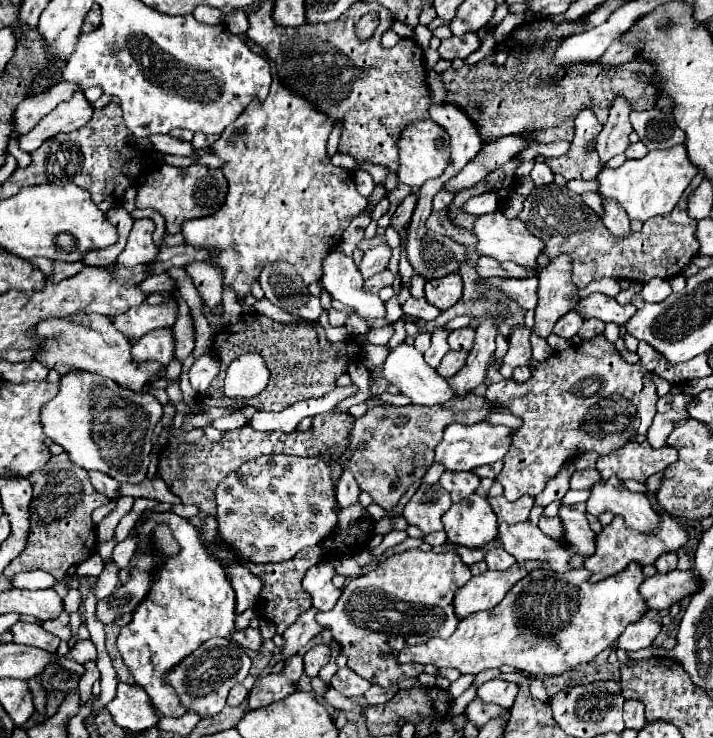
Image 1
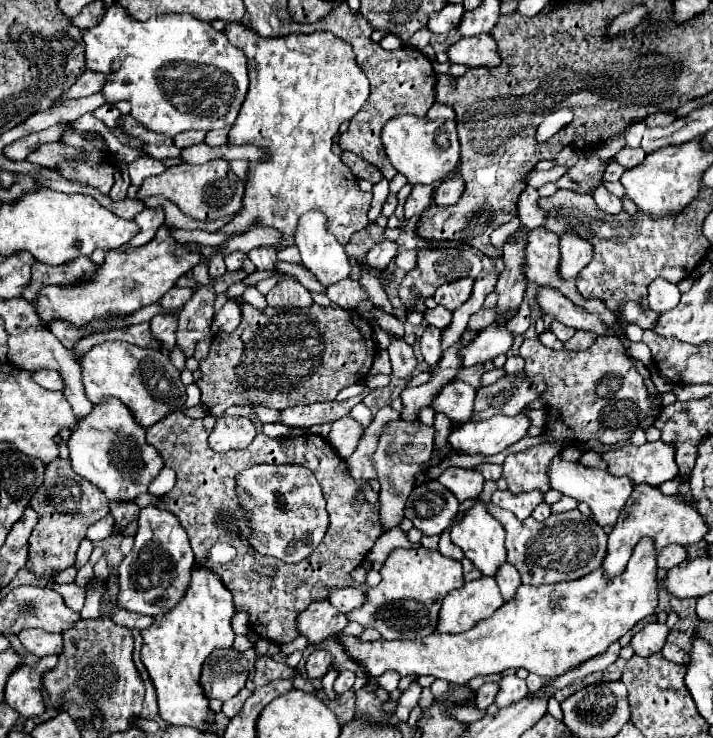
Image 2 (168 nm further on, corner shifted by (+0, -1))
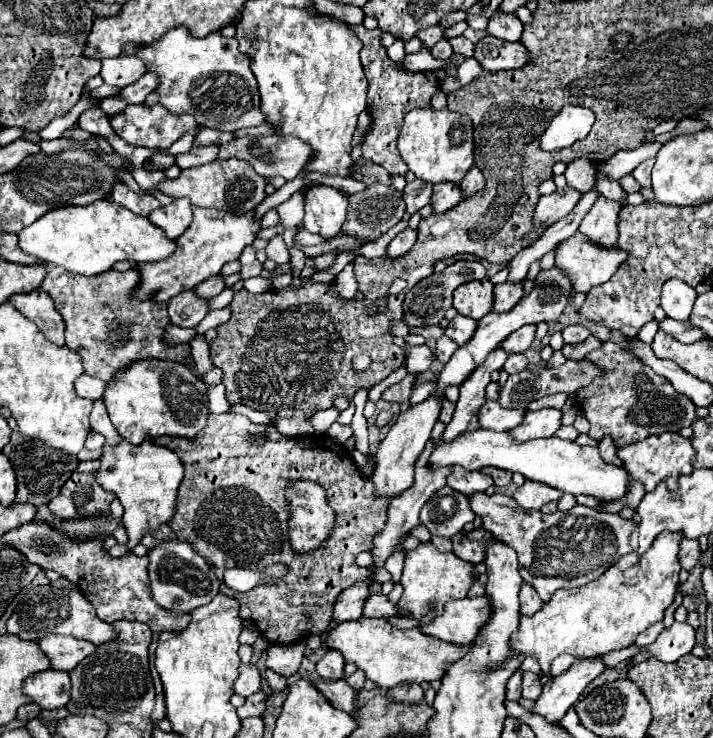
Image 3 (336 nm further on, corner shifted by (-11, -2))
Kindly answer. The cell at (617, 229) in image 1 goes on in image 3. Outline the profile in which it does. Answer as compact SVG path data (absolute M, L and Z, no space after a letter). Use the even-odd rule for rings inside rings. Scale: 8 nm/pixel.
M599 178L597 190L599 190L599 194L603 194L603 196L605 196L607 200L611 200L611 202L619 202L619 204L625 204L625 202L627 202L627 192L619 186L617 180Z

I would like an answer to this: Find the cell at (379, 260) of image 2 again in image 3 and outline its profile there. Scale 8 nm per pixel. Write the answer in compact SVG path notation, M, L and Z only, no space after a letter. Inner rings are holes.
M407 228L407 230L399 232L399 234L391 240L391 244L387 246L387 256L389 256L389 258L399 258L399 256L407 254L407 252L413 248L415 240L417 240L417 230L409 230L409 228Z

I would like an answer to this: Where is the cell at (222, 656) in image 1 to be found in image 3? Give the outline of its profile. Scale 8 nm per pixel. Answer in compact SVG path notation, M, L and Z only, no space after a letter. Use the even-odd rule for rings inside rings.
M241 664L239 666L239 676L233 682L233 692L239 696L251 696L261 688L261 676L255 664Z

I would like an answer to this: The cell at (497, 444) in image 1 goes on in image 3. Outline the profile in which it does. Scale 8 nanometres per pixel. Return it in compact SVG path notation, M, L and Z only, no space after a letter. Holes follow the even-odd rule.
M543 408L537 412L527 410L523 422L511 428L507 434L515 438L515 442L529 442L535 438L551 438L555 430L561 426L561 410Z

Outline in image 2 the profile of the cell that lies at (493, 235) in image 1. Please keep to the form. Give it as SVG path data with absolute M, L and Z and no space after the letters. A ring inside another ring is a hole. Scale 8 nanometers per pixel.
M536 229L530 231L528 235L528 265L526 265L526 275L530 281L538 285L548 285L560 291L564 297L574 301L576 305L582 307L584 299L578 295L574 281L564 281L560 279L560 245L558 245L558 235L548 231L548 229Z

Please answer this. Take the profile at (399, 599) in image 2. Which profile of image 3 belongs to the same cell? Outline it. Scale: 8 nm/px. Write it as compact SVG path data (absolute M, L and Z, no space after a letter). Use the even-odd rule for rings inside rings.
M425 542L419 548L405 552L405 568L401 576L403 596L397 606L403 608L409 618L419 620L417 628L423 628L443 614L443 606L449 600L465 598L477 576L479 574L471 562L457 558L453 552L439 552L431 542Z

